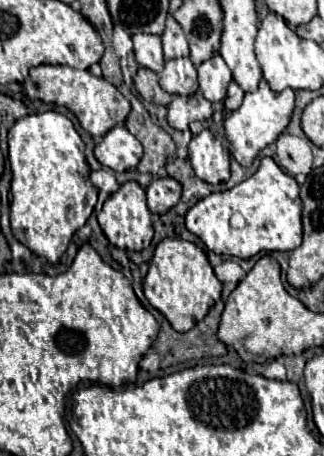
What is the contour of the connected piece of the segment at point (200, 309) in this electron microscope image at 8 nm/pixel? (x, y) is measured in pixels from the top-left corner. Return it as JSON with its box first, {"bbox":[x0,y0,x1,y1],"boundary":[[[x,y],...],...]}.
{"bbox":[143,239,222,331],"boundary":[[[164,239],[156,245],[150,269],[143,282],[143,292],[154,309],[158,309],[176,331],[190,331],[202,321],[208,309],[220,299],[222,283],[214,275],[206,253],[190,241]]]}

